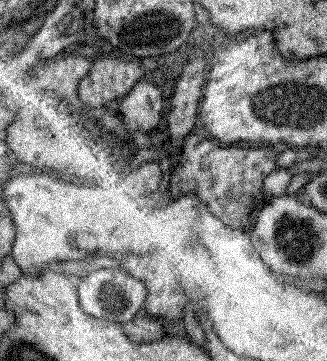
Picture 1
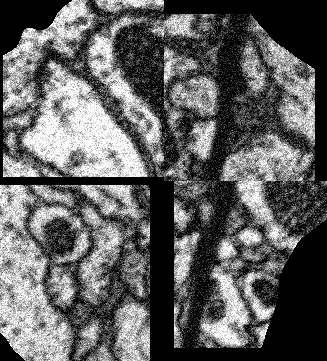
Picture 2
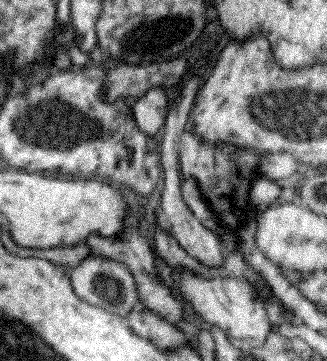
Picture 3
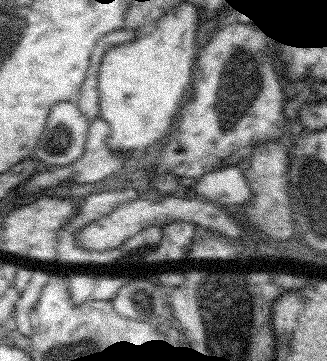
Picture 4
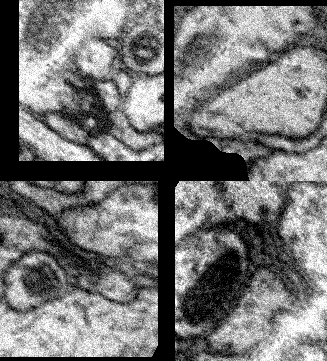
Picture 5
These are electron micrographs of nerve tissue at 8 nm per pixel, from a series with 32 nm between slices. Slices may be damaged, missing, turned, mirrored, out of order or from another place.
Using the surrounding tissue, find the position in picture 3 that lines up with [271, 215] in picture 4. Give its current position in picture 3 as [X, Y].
[169, 74]

